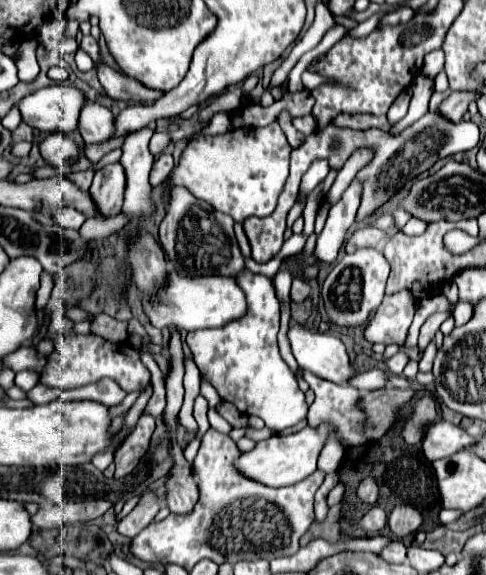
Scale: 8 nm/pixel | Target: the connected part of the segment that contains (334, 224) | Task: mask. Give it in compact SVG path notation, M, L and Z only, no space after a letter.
M353 180L351 186L341 196L341 200L335 206L331 206L327 224L323 232L317 236L317 246L313 252L317 262L333 264L337 260L337 254L347 240L347 232L355 222L359 202L361 202L361 186L357 186L357 180Z

